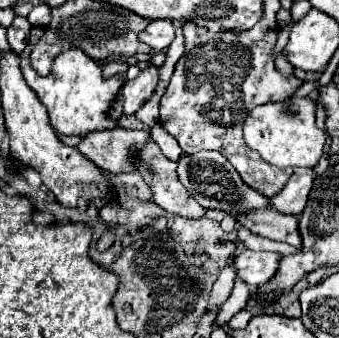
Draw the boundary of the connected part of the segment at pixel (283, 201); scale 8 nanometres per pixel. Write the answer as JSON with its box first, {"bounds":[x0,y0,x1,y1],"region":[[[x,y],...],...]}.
{"bounds":[272,167,316,215],"region":[[[312,167],[294,169],[286,187],[276,197],[272,197],[272,207],[284,215],[302,213],[302,209],[306,207],[306,201],[308,201],[308,193],[312,191],[314,179],[316,179],[316,173]]]}

